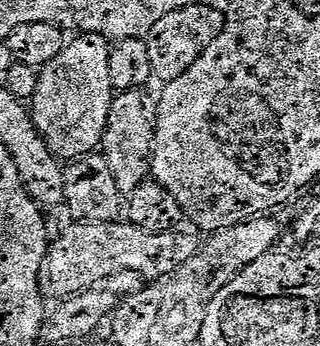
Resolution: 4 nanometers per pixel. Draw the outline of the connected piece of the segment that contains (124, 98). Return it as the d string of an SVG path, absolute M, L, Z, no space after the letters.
M130 89L127 93L118 93L115 96L111 114L108 117L107 131L103 135L102 141L104 155L110 161L118 184L123 187L140 185L147 180L152 169L154 145L156 146L155 125L158 114L155 112L155 102L153 100L150 102L146 97L138 96L142 95L136 89Z

